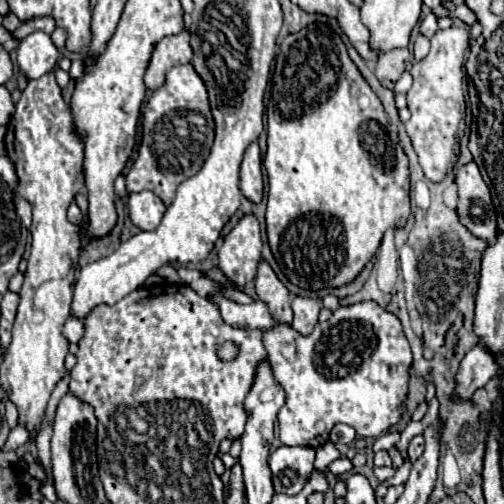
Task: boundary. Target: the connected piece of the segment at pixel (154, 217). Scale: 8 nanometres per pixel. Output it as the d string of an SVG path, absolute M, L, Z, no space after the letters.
M142 191L142 193L128 195L126 207L128 207L130 221L140 231L156 229L160 225L160 219L162 219L164 211L166 211L164 203L152 191Z

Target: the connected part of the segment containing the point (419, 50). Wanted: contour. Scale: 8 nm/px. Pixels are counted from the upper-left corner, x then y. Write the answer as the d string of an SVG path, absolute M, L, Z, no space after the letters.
M418 35L416 43L414 43L414 59L412 59L412 65L414 63L420 63L428 55L428 49L430 49L430 41L424 35Z

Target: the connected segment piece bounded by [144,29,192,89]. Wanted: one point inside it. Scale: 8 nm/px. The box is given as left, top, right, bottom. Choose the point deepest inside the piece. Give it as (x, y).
(174, 49)

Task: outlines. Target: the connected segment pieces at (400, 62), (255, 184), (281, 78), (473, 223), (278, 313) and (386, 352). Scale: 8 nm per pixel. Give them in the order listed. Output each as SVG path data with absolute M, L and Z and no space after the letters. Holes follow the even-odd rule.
M390 49L386 53L380 53L378 61L376 61L376 78L382 87L394 89L396 81L400 79L400 75L406 71L410 61L410 51L404 49Z
M252 143L244 153L244 161L240 167L240 191L252 203L262 201L264 177L262 177L262 155L258 143Z
M314 21L314 23L306 25L304 29L300 29L298 33L290 33L284 37L284 41L280 45L280 53L276 57L276 65L274 65L272 103L268 105L266 115L268 115L268 151L264 157L264 167L268 171L268 185L270 185L266 227L268 227L268 241L270 241L274 257L278 261L278 265L282 267L282 273L298 287L318 291L324 287L340 287L344 283L350 283L362 271L362 267L374 257L384 231L406 223L406 219L410 215L410 199L408 199L410 177L408 177L408 159L406 159L402 147L388 139L388 115L386 115L380 99L376 97L376 93L370 89L370 85L366 83L366 79L362 77L362 73L350 59L342 37L328 23Z
M474 161L456 171L458 185L458 217L476 237L490 241L494 237L494 205L490 191Z
M260 261L256 275L256 293L268 305L270 313L280 323L292 323L292 307L290 307L290 291L276 277L272 267L266 261Z
M362 301L348 307L338 307L334 315L318 323L310 335L300 335L290 325L278 325L264 333L264 347L268 351L268 363L272 367L274 379L286 393L286 403L278 411L280 441L284 445L304 445L304 447L322 447L324 433L326 439L336 423L346 423L356 429L358 437L378 437L386 433L402 415L402 401L408 387L408 367L412 365L410 345L402 333L400 321L384 311L374 301ZM284 345L294 345L294 359L282 355Z

